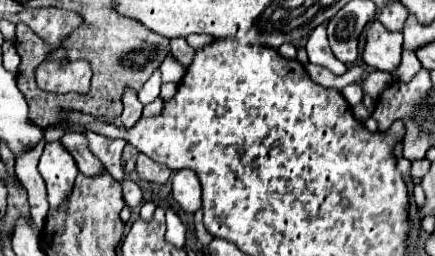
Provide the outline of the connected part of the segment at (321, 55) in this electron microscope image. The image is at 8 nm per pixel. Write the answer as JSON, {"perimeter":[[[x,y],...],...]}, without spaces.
{"perimeter":[[[324,21],[324,25],[316,27],[316,29],[312,31],[312,35],[308,37],[308,43],[306,43],[308,59],[310,59],[310,63],[314,63],[314,65],[320,65],[320,67],[330,69],[334,75],[342,75],[342,73],[346,73],[348,67],[346,67],[342,61],[338,61],[338,59],[334,57],[334,53],[330,53],[326,27],[328,27],[328,21]]]}

